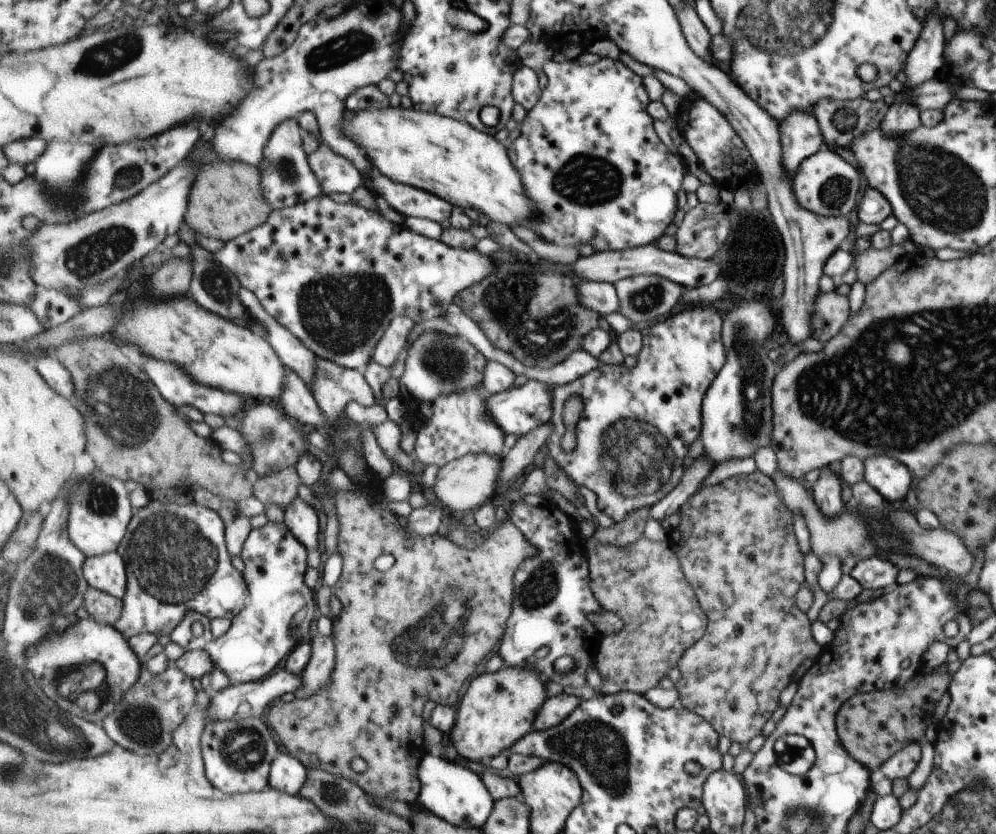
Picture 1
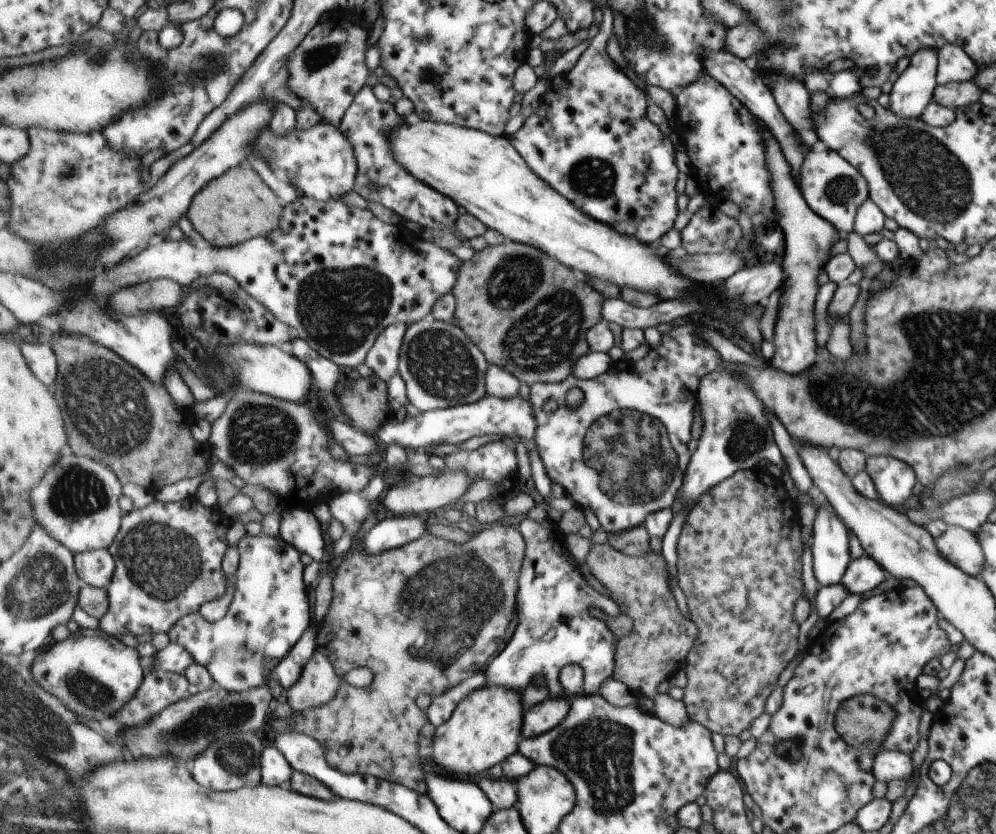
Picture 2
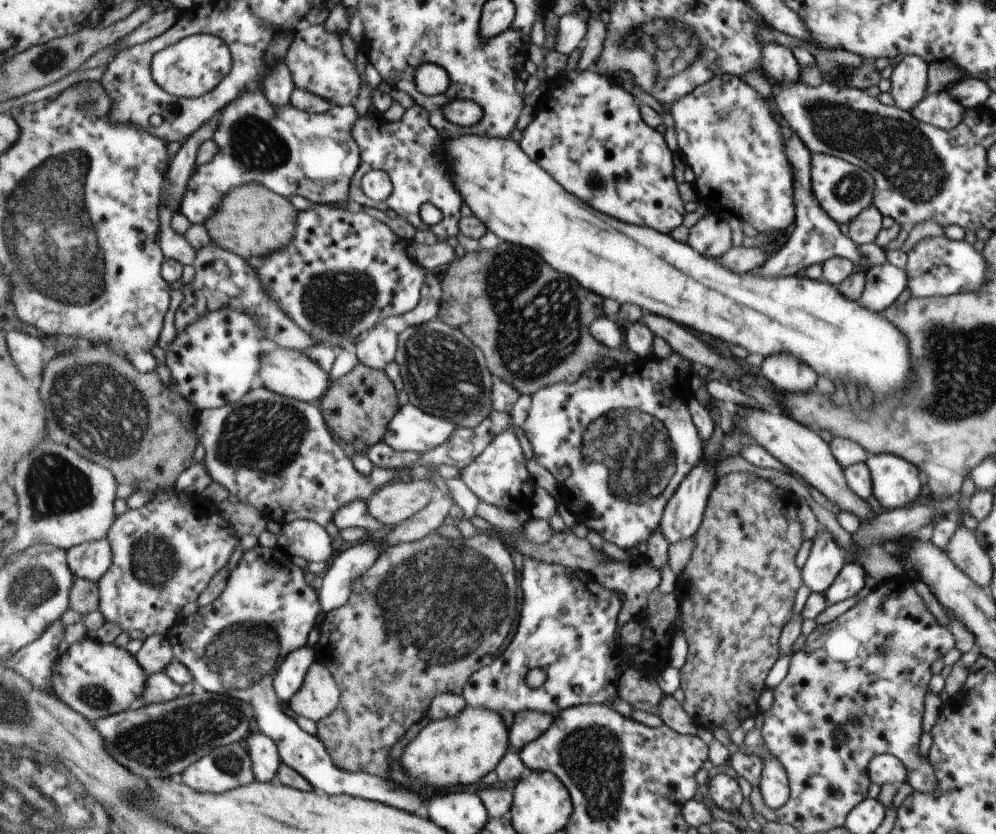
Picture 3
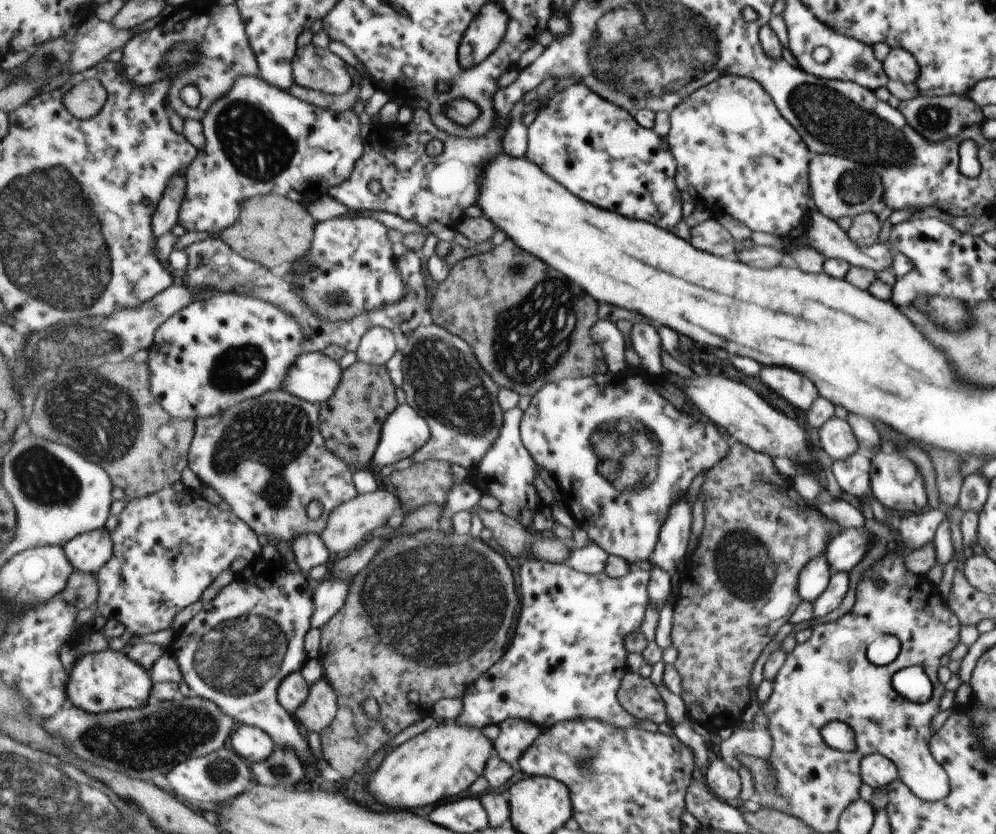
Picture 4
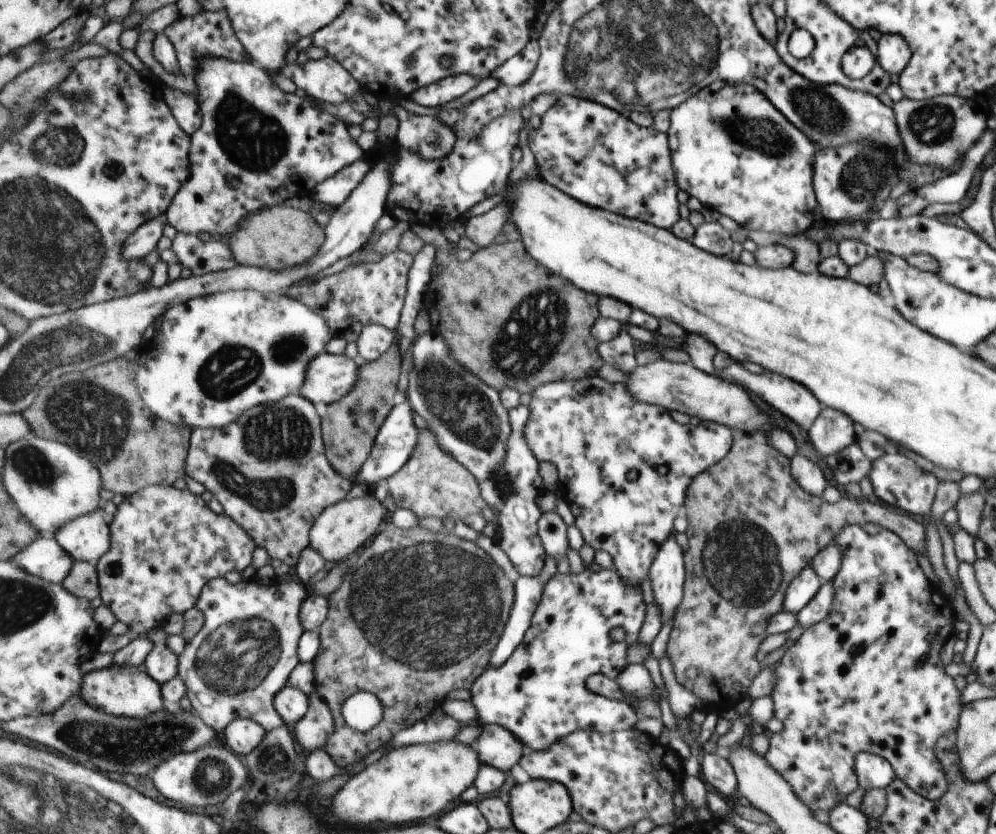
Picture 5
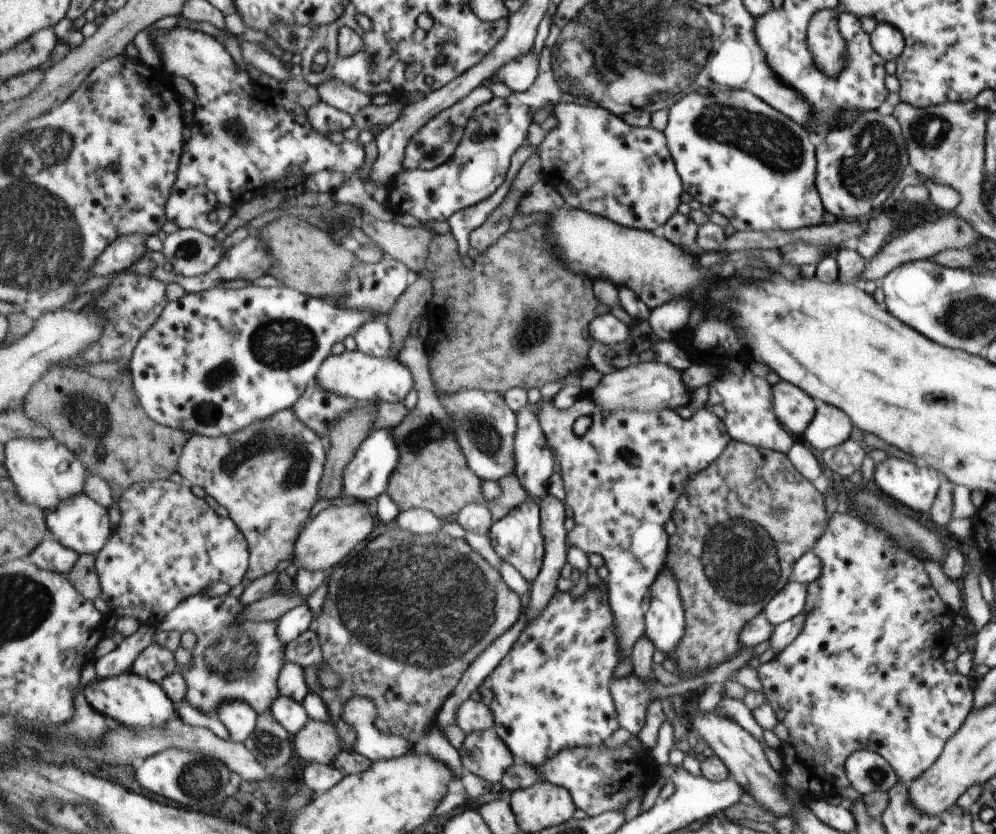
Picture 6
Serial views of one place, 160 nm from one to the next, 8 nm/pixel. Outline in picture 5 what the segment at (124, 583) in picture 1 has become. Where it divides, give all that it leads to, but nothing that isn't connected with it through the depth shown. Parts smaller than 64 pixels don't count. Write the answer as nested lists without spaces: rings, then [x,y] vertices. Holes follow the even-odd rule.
[[[101,510],[75,518],[53,536],[73,559],[97,565],[112,544],[110,519]]]

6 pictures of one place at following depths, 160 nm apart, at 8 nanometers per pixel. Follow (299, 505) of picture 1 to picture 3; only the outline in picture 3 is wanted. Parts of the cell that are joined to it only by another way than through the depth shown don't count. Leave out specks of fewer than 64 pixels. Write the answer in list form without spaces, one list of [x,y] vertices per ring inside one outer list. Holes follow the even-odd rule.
[[[297,519],[281,525],[277,544],[291,556],[300,556],[310,563],[331,562],[333,538],[322,524],[311,519]]]

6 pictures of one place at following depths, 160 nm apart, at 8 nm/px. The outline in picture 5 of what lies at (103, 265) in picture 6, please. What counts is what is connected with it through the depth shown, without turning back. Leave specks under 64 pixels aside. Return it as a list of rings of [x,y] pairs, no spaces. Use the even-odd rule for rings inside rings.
[[[157,218],[142,225],[132,236],[128,237],[123,248],[123,258],[127,266],[132,266],[156,250],[159,240],[163,238],[163,228],[166,224],[165,218]]]

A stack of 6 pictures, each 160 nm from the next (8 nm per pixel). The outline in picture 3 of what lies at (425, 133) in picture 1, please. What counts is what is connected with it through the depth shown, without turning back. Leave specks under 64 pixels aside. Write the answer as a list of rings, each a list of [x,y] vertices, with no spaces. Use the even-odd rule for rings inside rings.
[[[462,136],[462,137],[445,137],[444,144],[444,160],[450,167],[452,173],[452,179],[454,180],[455,188],[461,193],[464,204],[469,206],[473,214],[477,215],[487,226],[488,230],[492,231],[500,240],[500,242],[508,242],[516,244],[525,248],[533,248],[537,250],[545,260],[549,260],[549,264],[553,264],[553,268],[557,268],[559,272],[569,272],[569,276],[577,276],[577,280],[581,280],[581,284],[585,284],[585,288],[605,296],[605,298],[617,298],[621,304],[625,302],[631,302],[631,304],[637,304],[643,308],[643,302],[645,302],[645,308],[653,314],[661,314],[663,318],[669,318],[669,320],[675,320],[677,324],[685,326],[685,328],[693,328],[695,332],[701,332],[701,334],[709,334],[713,338],[719,338],[723,342],[735,342],[737,346],[743,346],[749,354],[761,354],[763,358],[769,356],[769,354],[775,354],[775,352],[789,352],[791,356],[797,356],[801,358],[801,362],[809,364],[817,374],[823,374],[827,378],[851,378],[853,382],[859,382],[859,384],[865,384],[875,396],[883,396],[883,394],[889,394],[893,390],[899,390],[899,388],[905,388],[907,386],[907,376],[909,376],[909,352],[907,352],[907,344],[905,344],[905,338],[887,322],[883,320],[879,314],[873,314],[865,308],[861,308],[859,304],[855,302],[849,302],[847,298],[843,298],[833,286],[829,286],[826,282],[811,282],[811,280],[805,280],[805,278],[773,278],[773,280],[767,280],[767,278],[757,278],[757,276],[751,276],[751,274],[733,274],[729,270],[725,270],[723,266],[719,266],[715,260],[711,258],[705,258],[705,256],[699,256],[697,252],[693,252],[687,244],[679,244],[679,241],[671,240],[669,235],[663,236],[659,232],[650,229],[649,227],[642,227],[620,221],[619,219],[603,214],[597,209],[594,209],[592,205],[587,204],[584,200],[581,200],[578,196],[573,193],[567,192],[556,177],[551,176],[544,168],[541,168],[537,161],[534,161],[532,157],[524,151],[524,148],[520,143],[514,142],[511,139],[497,138],[490,136]]]

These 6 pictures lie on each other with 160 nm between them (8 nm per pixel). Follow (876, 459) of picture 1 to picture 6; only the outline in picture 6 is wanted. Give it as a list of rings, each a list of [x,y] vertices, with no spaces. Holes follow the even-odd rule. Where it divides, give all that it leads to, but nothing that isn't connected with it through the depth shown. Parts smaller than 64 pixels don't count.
[[[886,457],[874,463],[875,486],[915,512],[929,512],[937,492],[937,471],[927,465],[908,462],[905,459]]]

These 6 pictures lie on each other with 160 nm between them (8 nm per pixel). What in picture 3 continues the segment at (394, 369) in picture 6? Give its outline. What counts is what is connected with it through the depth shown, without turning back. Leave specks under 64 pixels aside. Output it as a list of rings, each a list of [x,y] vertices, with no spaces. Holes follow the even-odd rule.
[[[277,346],[266,352],[261,358],[261,368],[259,374],[259,384],[267,387],[277,394],[305,401],[308,403],[318,402],[324,397],[334,384],[336,376],[328,373],[320,364],[317,364],[310,356],[304,352],[293,349],[286,349]]]

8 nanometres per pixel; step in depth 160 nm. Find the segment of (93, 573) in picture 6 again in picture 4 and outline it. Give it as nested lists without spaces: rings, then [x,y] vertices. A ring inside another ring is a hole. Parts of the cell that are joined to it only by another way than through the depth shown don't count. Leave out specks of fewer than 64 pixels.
[[[76,570],[68,580],[61,598],[78,607],[78,610],[85,610],[98,602],[99,595],[100,586],[96,575]]]

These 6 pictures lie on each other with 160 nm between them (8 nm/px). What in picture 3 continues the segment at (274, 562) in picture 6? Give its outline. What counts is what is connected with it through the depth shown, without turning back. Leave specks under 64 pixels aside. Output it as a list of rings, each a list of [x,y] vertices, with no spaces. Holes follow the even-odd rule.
[[[259,384],[252,388],[247,395],[237,402],[232,402],[216,409],[202,411],[196,432],[199,435],[201,444],[205,448],[205,457],[202,462],[210,475],[211,480],[225,486],[229,493],[237,495],[239,500],[244,503],[249,503],[250,505],[257,507],[268,518],[268,520],[278,522],[280,525],[292,523],[297,519],[311,519],[317,521],[323,526],[327,526],[329,523],[333,523],[337,511],[341,510],[343,506],[357,499],[368,501],[381,488],[381,486],[384,487],[385,484],[393,482],[393,480],[397,478],[397,474],[399,474],[399,469],[388,469],[375,466],[368,475],[359,472],[354,465],[353,459],[351,457],[349,458],[347,455],[346,448],[339,446],[339,444],[335,442],[335,438],[333,438],[331,432],[329,432],[329,427],[326,416],[321,416],[321,410],[315,406],[315,402],[308,403],[284,397],[283,395],[277,394]]]

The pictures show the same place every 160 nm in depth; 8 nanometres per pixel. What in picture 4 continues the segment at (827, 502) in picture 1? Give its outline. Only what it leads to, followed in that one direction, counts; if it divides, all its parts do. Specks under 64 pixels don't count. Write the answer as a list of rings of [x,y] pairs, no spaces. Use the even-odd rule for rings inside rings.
[[[825,552],[808,560],[799,574],[797,590],[801,600],[812,603],[828,586],[830,578],[830,564]]]

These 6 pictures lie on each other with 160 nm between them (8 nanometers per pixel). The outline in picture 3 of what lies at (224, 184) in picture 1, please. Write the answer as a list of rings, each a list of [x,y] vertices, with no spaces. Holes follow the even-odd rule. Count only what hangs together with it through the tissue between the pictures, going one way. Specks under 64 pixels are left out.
[[[247,183],[232,188],[223,197],[216,213],[204,224],[213,243],[245,260],[263,258],[286,247],[296,235],[298,209],[282,194],[261,183]]]

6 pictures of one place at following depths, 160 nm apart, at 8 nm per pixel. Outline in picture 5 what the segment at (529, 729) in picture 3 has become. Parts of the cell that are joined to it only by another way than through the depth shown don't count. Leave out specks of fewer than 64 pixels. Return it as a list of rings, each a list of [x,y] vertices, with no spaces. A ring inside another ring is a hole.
[[[485,725],[474,743],[481,764],[493,766],[509,774],[515,764],[519,764],[526,750],[525,744],[507,728]]]

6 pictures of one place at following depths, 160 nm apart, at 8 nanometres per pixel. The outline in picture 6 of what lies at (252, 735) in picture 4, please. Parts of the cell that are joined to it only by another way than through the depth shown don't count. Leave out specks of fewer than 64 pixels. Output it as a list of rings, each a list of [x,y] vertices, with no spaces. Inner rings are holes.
[[[239,699],[227,700],[227,703],[222,702],[215,716],[228,729],[229,738],[238,743],[245,742],[257,730],[259,714],[250,704]]]

